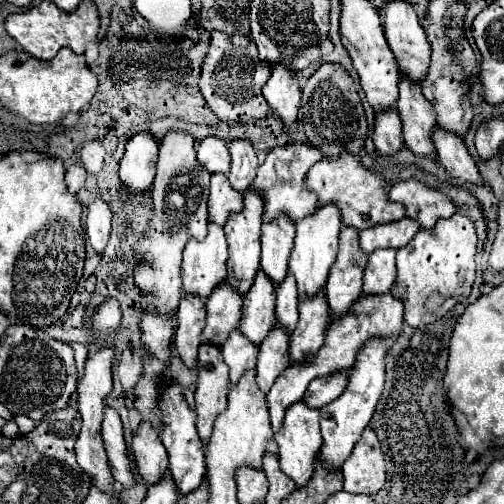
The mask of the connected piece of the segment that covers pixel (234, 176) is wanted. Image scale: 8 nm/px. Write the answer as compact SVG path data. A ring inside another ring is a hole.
M236 139L228 145L228 149L232 155L232 169L228 173L228 179L236 191L246 191L246 187L250 187L254 181L258 169L258 159L252 143L246 139Z

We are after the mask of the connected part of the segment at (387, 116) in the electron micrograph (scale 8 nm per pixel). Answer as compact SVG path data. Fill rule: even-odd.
M386 109L376 113L374 119L374 145L382 155L394 155L402 143L402 121L398 119L398 111Z

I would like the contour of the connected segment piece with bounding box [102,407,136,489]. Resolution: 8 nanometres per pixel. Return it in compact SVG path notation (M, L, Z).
M106 407L106 413L104 413L102 439L104 439L106 453L108 453L108 465L112 469L112 477L124 489L134 487L136 473L132 471L130 459L128 459L126 441L124 441L124 433L122 433L122 421L120 421L118 411L112 407Z

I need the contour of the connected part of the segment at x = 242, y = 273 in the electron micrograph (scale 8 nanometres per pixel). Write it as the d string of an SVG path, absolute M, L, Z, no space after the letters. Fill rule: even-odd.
M244 195L244 207L242 211L230 215L230 219L224 225L226 239L228 239L228 277L226 281L234 287L238 287L240 293L246 293L250 285L254 283L254 275L260 269L260 227L262 227L262 199L258 195Z

